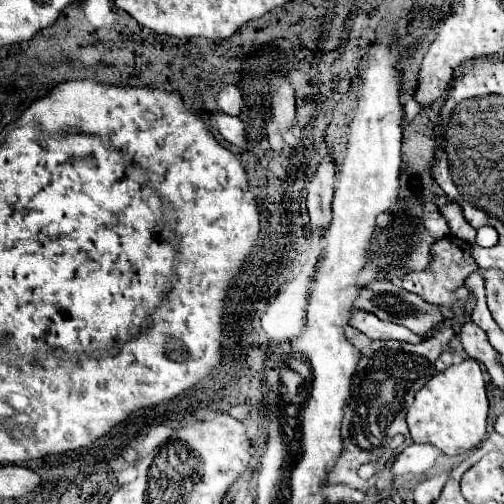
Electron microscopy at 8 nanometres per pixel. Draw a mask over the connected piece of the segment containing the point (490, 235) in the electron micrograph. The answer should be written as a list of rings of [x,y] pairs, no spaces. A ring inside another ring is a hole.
[[[483,226],[483,228],[479,228],[479,230],[477,230],[475,244],[485,246],[485,248],[495,246],[495,244],[497,244],[497,230],[495,230],[495,228],[491,228],[491,226]]]

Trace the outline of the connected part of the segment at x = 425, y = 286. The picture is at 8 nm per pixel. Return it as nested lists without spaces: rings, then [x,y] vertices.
[[[435,242],[431,252],[431,266],[423,272],[411,272],[403,280],[403,288],[421,296],[429,304],[451,306],[455,304],[455,288],[479,268],[471,254],[439,254],[439,242]]]

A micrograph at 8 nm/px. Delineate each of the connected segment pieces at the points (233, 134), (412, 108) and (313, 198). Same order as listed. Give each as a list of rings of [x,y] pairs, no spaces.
[[[217,112],[215,114],[215,124],[217,124],[217,130],[219,134],[235,144],[235,146],[241,146],[245,142],[245,136],[243,136],[243,122],[237,118],[237,116],[229,116],[225,112]]]
[[[411,94],[407,98],[407,104],[405,104],[405,120],[403,120],[403,126],[407,126],[409,120],[419,114],[419,110],[421,110],[421,104],[415,100],[415,94]]]
[[[325,154],[319,168],[307,187],[307,210],[310,217],[311,232],[316,229],[325,231],[327,222],[332,219],[331,200],[333,200],[333,180],[335,180],[335,160]]]

